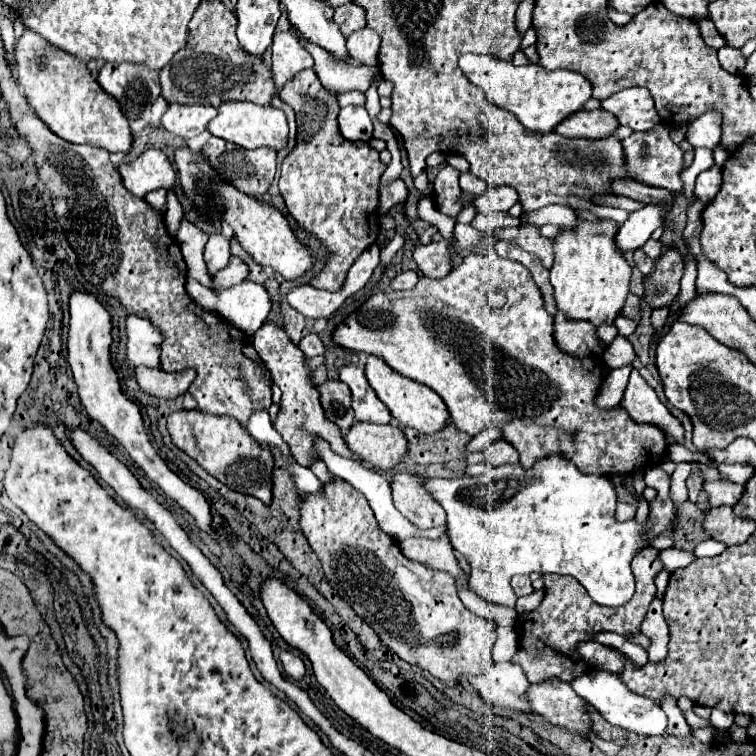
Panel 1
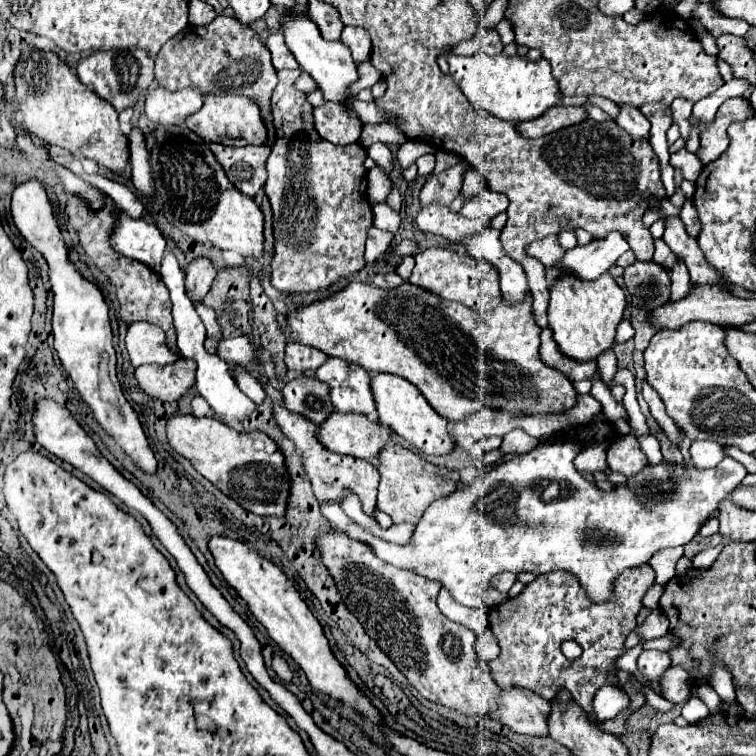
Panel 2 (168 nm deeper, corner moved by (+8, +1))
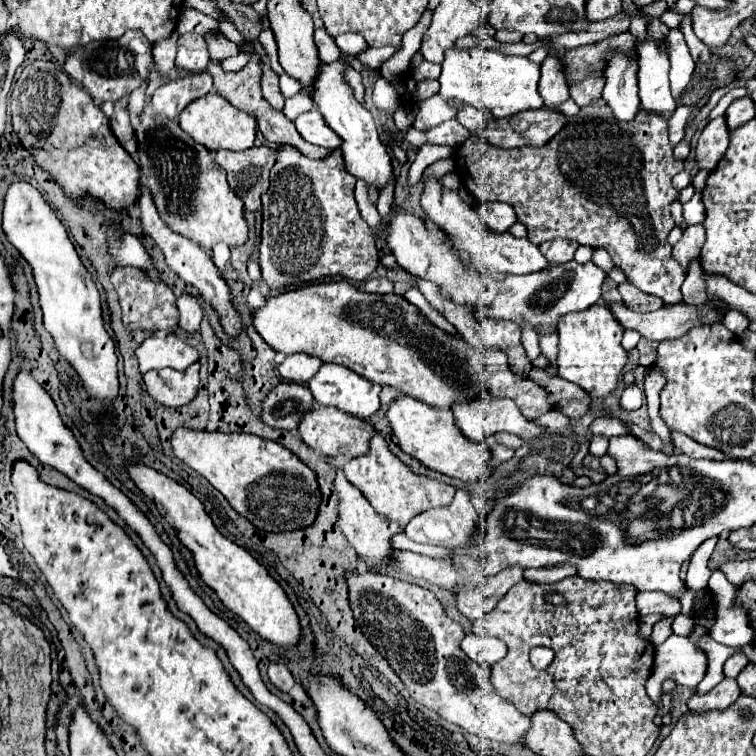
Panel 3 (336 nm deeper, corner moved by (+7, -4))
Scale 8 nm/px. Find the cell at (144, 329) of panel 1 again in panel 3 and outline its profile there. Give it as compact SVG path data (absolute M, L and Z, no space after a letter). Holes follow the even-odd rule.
M168 334L164 338L150 336L142 342L142 346L136 350L140 372L146 374L148 370L156 368L174 368L174 370L186 370L192 362L198 362L200 354L194 346L186 344L174 334Z

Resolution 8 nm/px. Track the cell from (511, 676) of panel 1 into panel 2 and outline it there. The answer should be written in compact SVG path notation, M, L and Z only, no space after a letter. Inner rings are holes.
M499 687L495 715L511 731L525 735L547 735L549 703L523 687Z

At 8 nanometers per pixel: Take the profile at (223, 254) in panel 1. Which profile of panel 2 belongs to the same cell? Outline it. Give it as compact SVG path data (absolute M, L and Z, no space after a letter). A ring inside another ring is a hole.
M195 257L187 265L187 275L185 275L185 289L189 299L203 299L205 293L211 289L215 273L217 271L209 257Z

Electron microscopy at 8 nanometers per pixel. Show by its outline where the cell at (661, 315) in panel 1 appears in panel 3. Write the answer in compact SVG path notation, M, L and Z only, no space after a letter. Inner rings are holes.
M696 224L696 226L688 226L684 230L684 236L680 238L678 244L674 244L674 258L680 260L680 264L684 268L688 268L690 260L696 258L700 254L700 248L704 244L704 226L702 224Z

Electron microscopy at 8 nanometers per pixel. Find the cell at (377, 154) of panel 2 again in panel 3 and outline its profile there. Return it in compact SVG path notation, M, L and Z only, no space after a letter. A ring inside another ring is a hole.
M388 184L388 186L384 188L384 192L380 194L380 198L378 198L378 204L376 204L382 218L388 218L388 216L390 216L392 204L394 204L394 186Z

